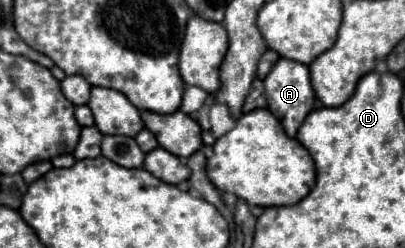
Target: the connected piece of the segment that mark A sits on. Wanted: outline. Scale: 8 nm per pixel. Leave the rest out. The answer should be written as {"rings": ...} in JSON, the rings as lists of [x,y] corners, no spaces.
{"rings":[[[278,59],[278,63],[272,67],[272,71],[264,79],[264,91],[268,99],[268,109],[280,119],[284,131],[290,137],[296,137],[298,127],[306,119],[306,115],[312,111],[314,105],[314,91],[310,87],[310,75],[308,75],[308,65],[290,61],[290,59]]]}

